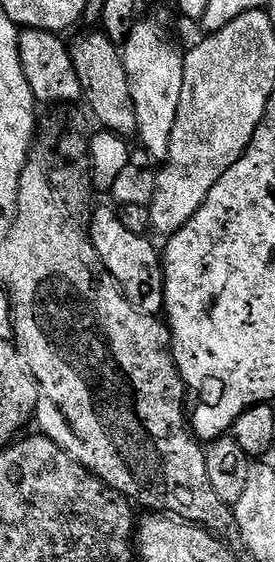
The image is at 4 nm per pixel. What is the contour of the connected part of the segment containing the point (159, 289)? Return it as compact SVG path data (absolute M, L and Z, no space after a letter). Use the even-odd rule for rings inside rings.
M96 206L90 212L91 231L89 238L93 249L97 249L97 257L103 267L117 281L123 295L138 311L156 317L164 314L163 306L163 261L160 248L150 243L147 235L138 235L121 225L118 210ZM95 211L95 212L94 212Z

